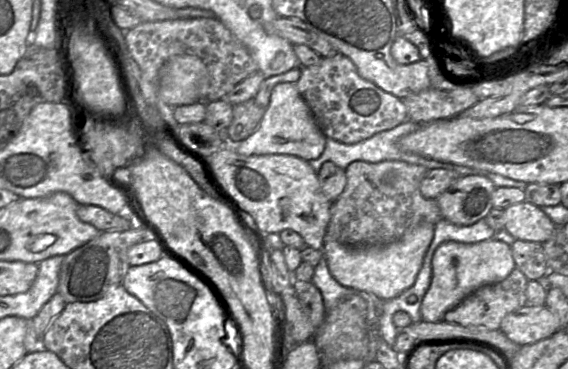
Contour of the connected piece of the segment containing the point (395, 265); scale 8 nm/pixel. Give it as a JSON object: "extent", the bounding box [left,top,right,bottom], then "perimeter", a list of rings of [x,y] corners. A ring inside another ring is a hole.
{"extent":[322,222,435,300],"perimeter":[[[421,222],[414,227],[411,227],[399,240],[397,240],[393,243],[390,243],[388,245],[385,245],[385,246],[373,246],[373,247],[349,247],[349,246],[345,246],[345,245],[337,242],[333,238],[328,237],[327,232],[326,232],[325,239],[324,239],[324,245],[323,245],[322,250],[323,250],[323,253],[324,253],[324,257],[326,258],[328,268],[329,268],[331,275],[341,285],[348,287],[348,288],[354,288],[354,289],[357,289],[357,290],[366,291],[366,292],[372,294],[375,297],[388,300],[388,299],[397,297],[403,291],[405,291],[406,289],[408,289],[409,287],[411,287],[414,284],[416,277],[419,273],[419,270],[421,269],[425,253],[426,253],[426,251],[427,251],[427,249],[428,249],[428,247],[429,247],[429,245],[430,245],[430,243],[431,243],[431,241],[434,237],[434,227],[435,227],[435,225],[433,225],[431,223]]]}

